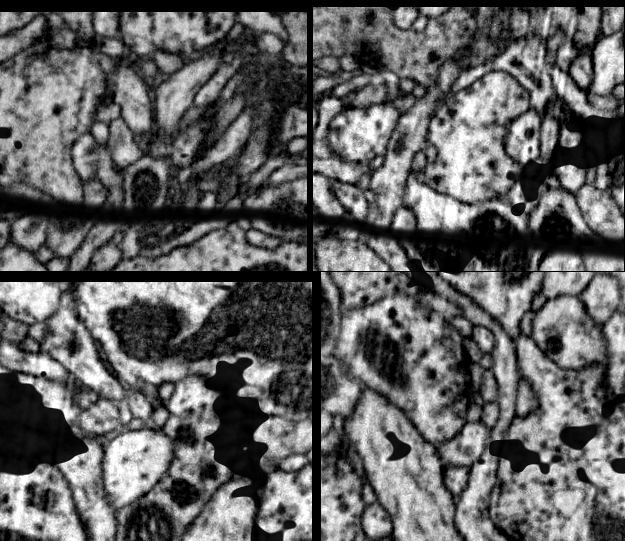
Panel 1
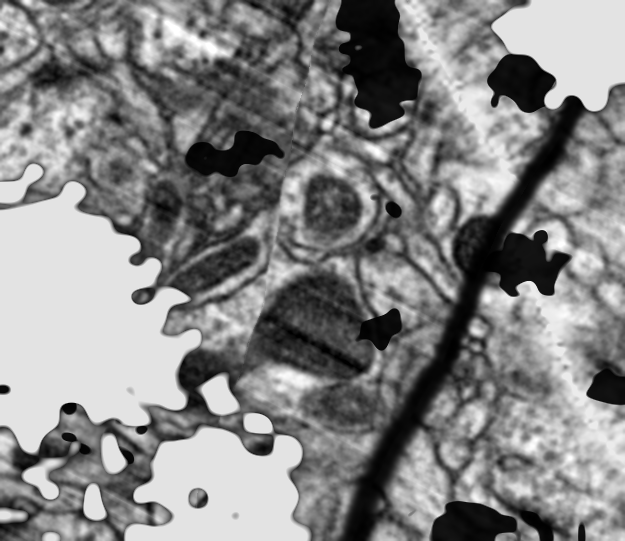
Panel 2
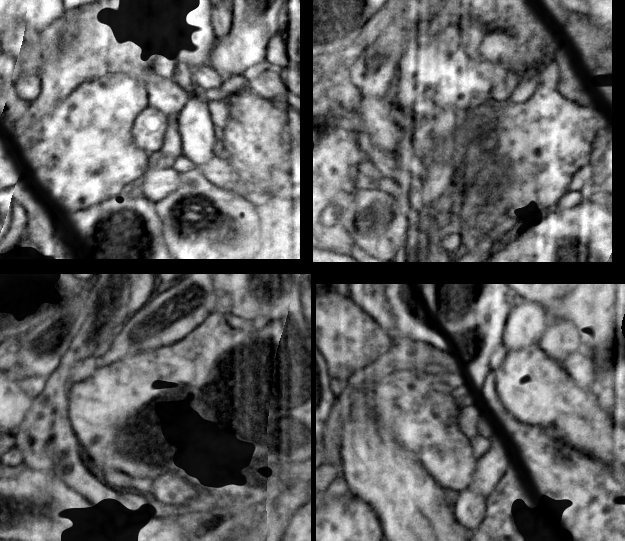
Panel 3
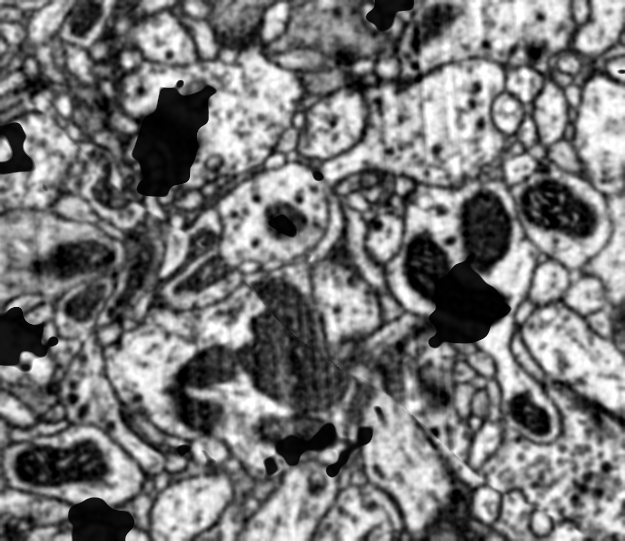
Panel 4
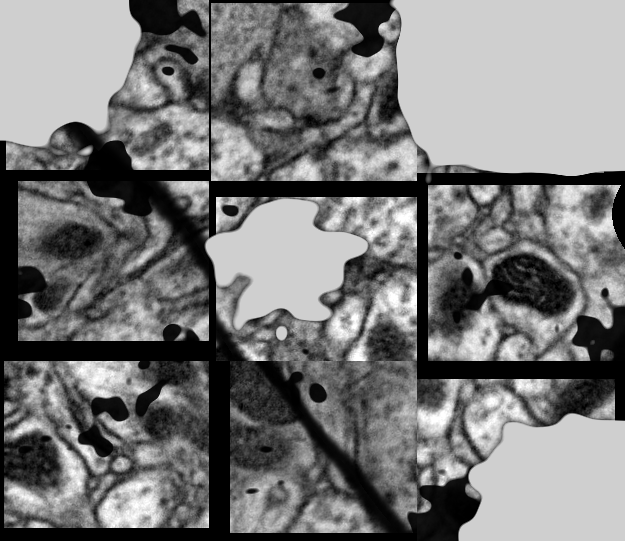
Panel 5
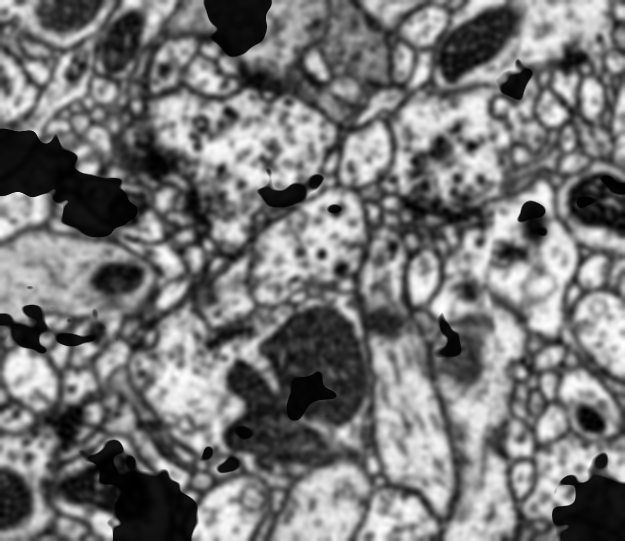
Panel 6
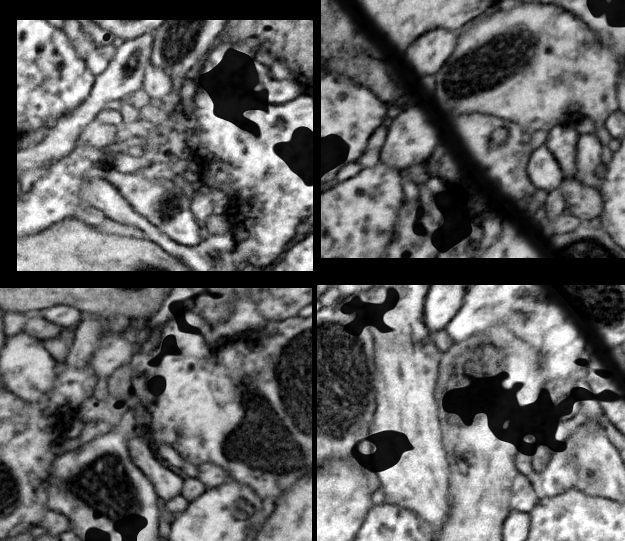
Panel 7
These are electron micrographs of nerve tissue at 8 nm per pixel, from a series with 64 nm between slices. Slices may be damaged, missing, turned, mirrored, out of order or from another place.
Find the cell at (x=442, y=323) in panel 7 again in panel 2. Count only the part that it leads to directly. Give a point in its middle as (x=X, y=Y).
(x=443, y=210)

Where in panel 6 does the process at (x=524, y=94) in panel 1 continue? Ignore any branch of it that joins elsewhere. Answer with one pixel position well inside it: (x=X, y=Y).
(x=452, y=153)

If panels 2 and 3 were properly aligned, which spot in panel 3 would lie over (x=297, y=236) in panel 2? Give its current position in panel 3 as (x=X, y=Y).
(x=237, y=309)

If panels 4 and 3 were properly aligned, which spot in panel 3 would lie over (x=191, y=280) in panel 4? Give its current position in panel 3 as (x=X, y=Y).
(x=156, y=316)

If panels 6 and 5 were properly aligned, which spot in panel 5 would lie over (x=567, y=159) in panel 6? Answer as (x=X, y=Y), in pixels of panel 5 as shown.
(x=495, y=236)

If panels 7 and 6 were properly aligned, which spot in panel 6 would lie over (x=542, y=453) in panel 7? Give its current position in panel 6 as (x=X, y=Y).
(x=538, y=400)

